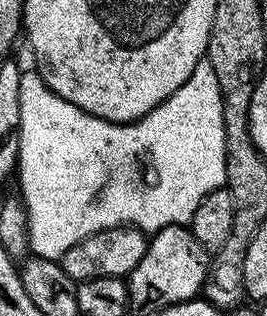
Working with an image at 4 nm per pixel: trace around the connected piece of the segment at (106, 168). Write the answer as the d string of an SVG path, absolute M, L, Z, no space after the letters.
M204 59L196 67L196 71L192 71L192 75L188 79L188 83L184 83L184 87L180 87L175 93L170 96L164 103L160 103L152 110L151 113L146 113L138 121L127 121L119 123L117 121L105 121L99 117L93 117L90 113L85 113L80 107L76 107L72 103L68 103L60 95L56 95L44 83L42 74L37 71L23 72L20 79L20 151L18 152L18 168L16 170L16 181L22 184L22 193L20 192L20 200L26 206L26 221L30 224L30 253L36 257L49 257L51 259L61 259L65 252L70 247L79 241L86 240L90 236L96 235L98 232L103 232L106 229L116 228L118 226L131 226L141 231L157 231L159 229L167 229L170 225L185 225L189 226L190 221L193 219L193 213L197 207L200 206L201 201L208 196L214 189L221 189L226 183L226 143L224 137L224 107L222 106L222 96L220 95L220 83L216 79L216 71L210 66L209 60Z

